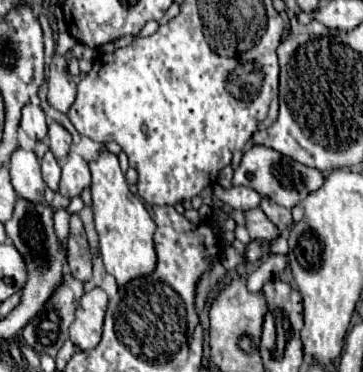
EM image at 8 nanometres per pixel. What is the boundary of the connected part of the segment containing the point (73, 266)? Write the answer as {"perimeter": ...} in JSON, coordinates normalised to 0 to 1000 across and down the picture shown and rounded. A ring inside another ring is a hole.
{"perimeter":[[[212,573],[196,578],[196,621],[185,637],[185,702],[196,739],[218,755],[245,755],[251,750],[251,680],[245,680],[245,653],[234,637],[229,599]]]}

